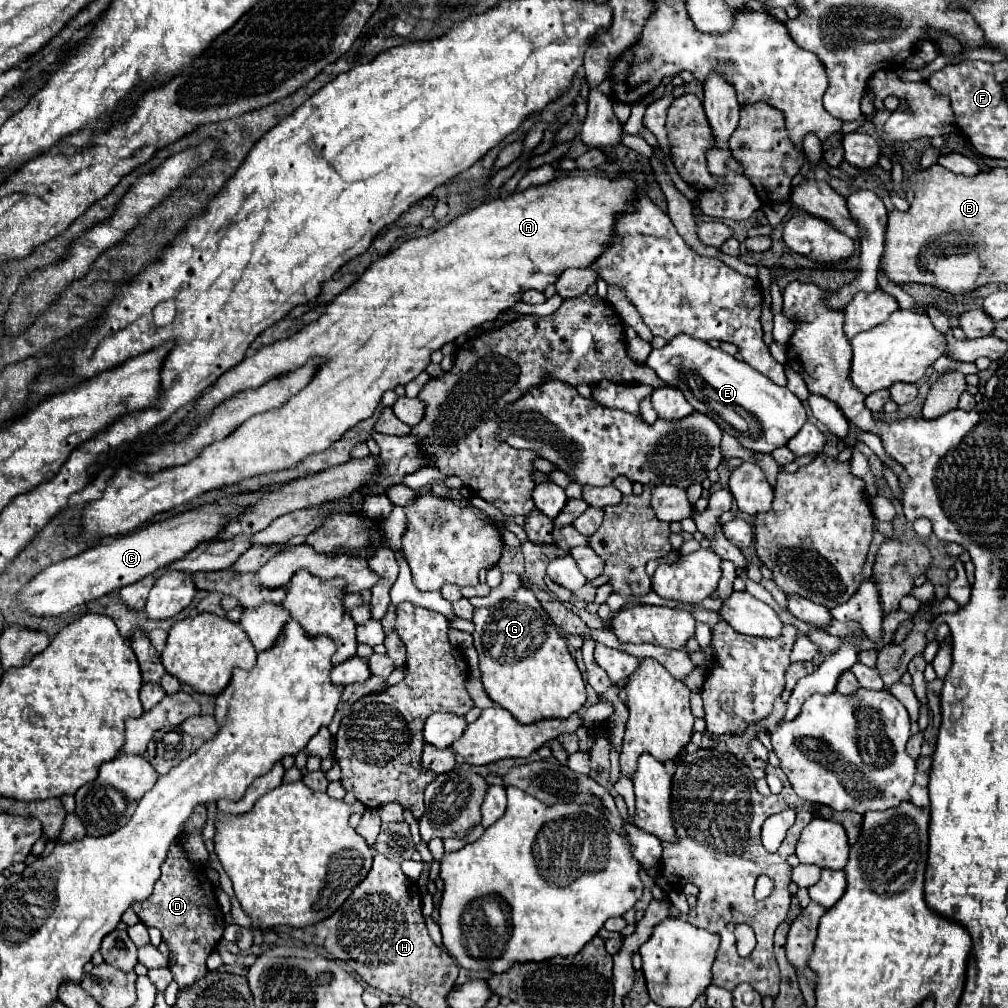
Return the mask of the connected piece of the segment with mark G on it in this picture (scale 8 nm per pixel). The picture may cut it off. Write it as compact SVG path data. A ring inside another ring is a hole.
M521 587L513 597L503 599L493 607L477 609L473 615L473 623L475 623L473 639L475 649L479 653L479 669L485 693L503 709L507 709L517 721L527 725L543 719L567 719L583 707L587 695L577 663L571 657L565 639L557 633L555 623L541 609L539 601L529 589Z

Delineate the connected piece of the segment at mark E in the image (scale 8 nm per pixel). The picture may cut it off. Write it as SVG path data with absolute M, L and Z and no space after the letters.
M677 335L663 349L653 349L645 363L665 385L683 391L697 413L709 415L709 419L725 433L733 435L745 449L771 453L773 449L787 445L807 421L803 403L787 387L775 385L745 361L737 361L733 355L715 349L705 341L697 341L691 335Z

